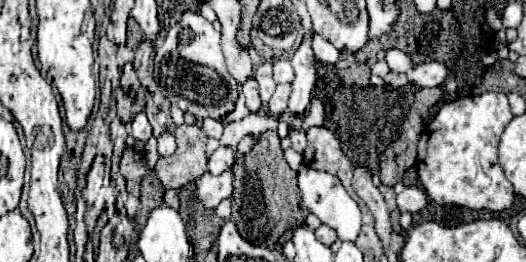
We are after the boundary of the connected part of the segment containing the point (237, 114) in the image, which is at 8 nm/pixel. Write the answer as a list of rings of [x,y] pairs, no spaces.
[[[240,94],[238,102],[236,102],[236,110],[234,110],[232,114],[224,116],[220,122],[222,122],[222,124],[228,124],[228,122],[232,122],[232,120],[240,120],[240,118],[244,118],[244,116],[248,116],[248,114],[250,114],[250,110],[248,110],[248,106],[246,106],[246,102],[244,102],[244,96]]]

